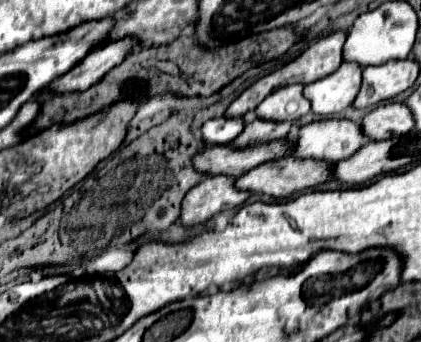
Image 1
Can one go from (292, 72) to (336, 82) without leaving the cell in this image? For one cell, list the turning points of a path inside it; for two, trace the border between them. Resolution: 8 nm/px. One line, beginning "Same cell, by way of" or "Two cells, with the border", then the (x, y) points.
Two cells, with the border (304, 86), (334, 73), (344, 60)

